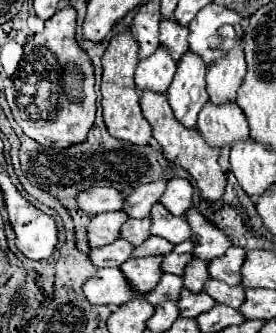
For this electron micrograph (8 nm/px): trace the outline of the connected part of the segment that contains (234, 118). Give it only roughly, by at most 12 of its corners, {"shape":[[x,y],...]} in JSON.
{"shape":[[207,101],[197,129],[215,147],[249,137],[235,101]]}

